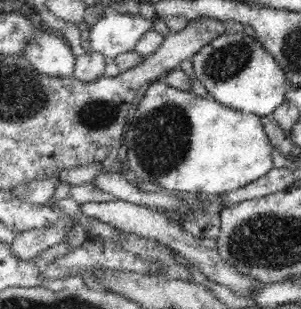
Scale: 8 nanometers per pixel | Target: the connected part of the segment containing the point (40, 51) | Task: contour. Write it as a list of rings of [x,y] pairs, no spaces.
[[[40,32],[25,46],[23,56],[41,74],[67,78],[74,71],[74,60],[70,44],[58,33]]]

